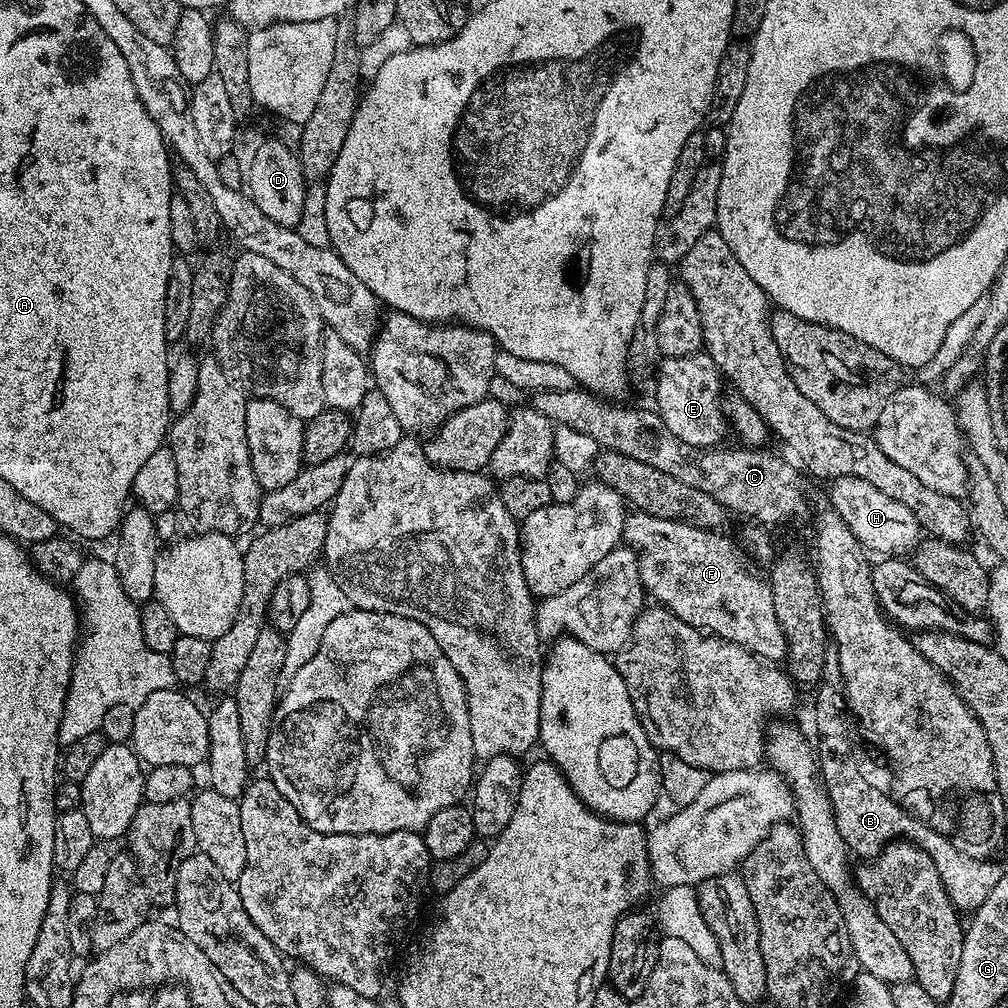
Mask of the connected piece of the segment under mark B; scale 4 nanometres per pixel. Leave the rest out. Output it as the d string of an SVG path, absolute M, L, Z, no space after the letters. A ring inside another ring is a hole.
M829 642L824 645L824 665L822 666L822 678L820 679L820 683L817 684L814 689L814 695L816 695L816 732L818 735L820 735L820 748L818 744L818 771L820 773L820 778L824 785L824 788L828 791L828 797L830 798L832 809L834 810L834 814L836 815L836 821L838 822L838 834L842 834L844 845L847 846L849 853L851 853L853 857L861 856L859 859L861 861L867 862L877 856L882 851L882 849L885 848L887 844L892 843L893 840L908 840L912 844L917 844L919 848L921 848L922 850L926 850L926 854L930 854L930 858L934 858L934 866L938 866L938 874L942 878L942 886L946 886L946 894L950 894L950 902L955 906L957 912L961 914L971 914L973 912L977 912L982 906L982 902L986 902L986 898L990 898L990 890L994 890L994 886L998 886L998 882L1006 874L1006 868L1003 868L1003 866L1000 864L995 864L995 862L992 860L984 860L988 858L981 858L979 855L967 856L965 852L960 851L960 849L956 847L955 843L953 843L953 841L949 839L949 837L945 835L945 833L935 832L935 830L932 829L931 823L929 823L927 819L913 814L911 811L909 811L909 809L908 813L907 810L904 809L898 801L891 800L891 798L888 797L882 789L875 788L875 786L872 785L871 782L868 781L862 773L860 773L859 766L856 765L850 757L848 757L848 740L846 737L844 737L843 726L840 725L840 723L842 723L844 720L844 712L846 716L846 697L844 694L844 680L840 677L840 669L838 667L838 661L836 659L835 643Z

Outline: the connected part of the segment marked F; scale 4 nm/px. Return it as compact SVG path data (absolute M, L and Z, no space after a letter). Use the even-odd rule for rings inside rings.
M632 510L624 518L623 543L637 553L640 581L645 593L652 596L661 608L669 608L675 616L690 626L713 636L721 636L731 644L740 644L754 656L768 662L780 662L788 655L786 638L774 614L772 585L767 579L755 576L740 557L741 549L728 536L716 530L697 528L682 519L667 520L651 516L648 511Z

